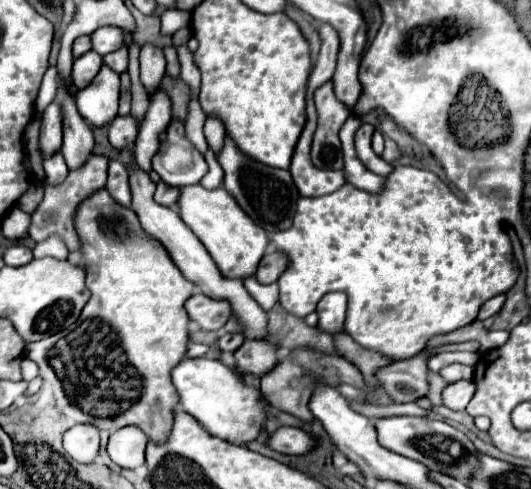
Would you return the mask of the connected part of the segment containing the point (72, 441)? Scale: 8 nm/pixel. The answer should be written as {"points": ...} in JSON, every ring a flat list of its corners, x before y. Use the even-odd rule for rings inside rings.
{"points":[[76,424,64,434,64,450,82,464,88,464,94,460,98,452,98,428,92,424]]}

